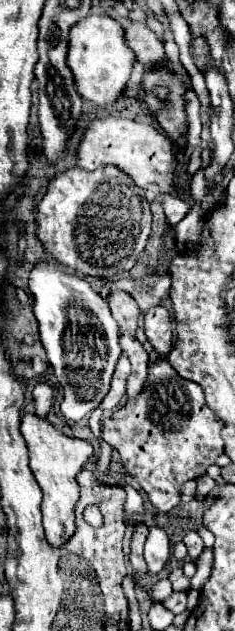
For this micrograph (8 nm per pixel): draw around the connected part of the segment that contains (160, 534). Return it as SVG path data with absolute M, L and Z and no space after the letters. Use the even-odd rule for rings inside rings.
M151 527L147 535L147 543L145 543L145 561L149 565L149 573L151 575L159 573L169 561L171 553L173 553L173 543L169 535L165 533L165 529Z

